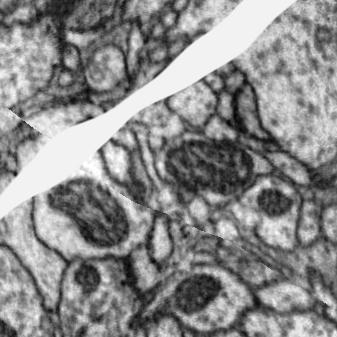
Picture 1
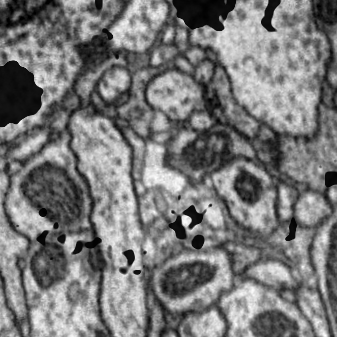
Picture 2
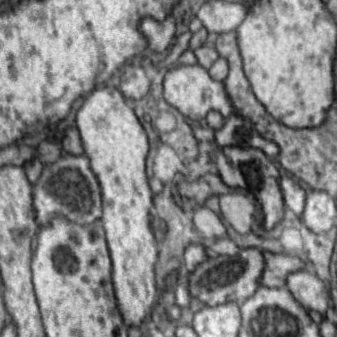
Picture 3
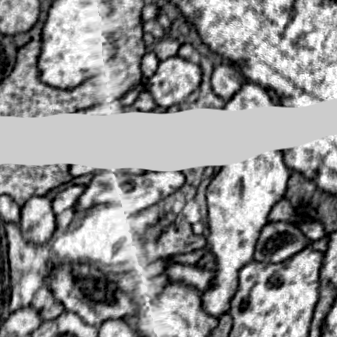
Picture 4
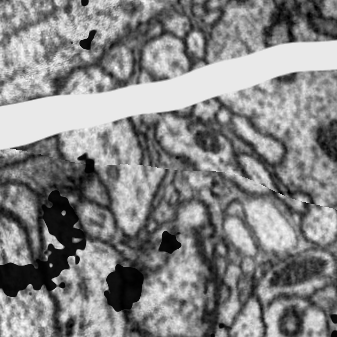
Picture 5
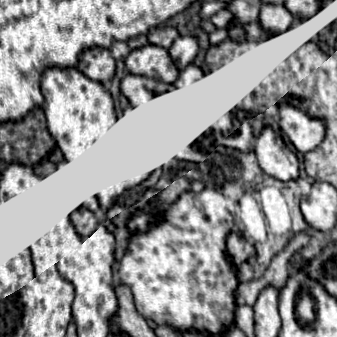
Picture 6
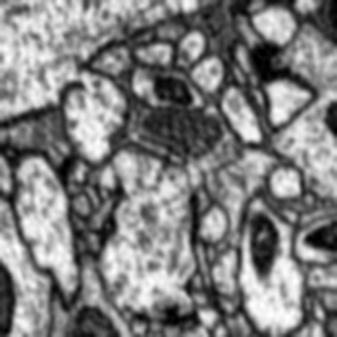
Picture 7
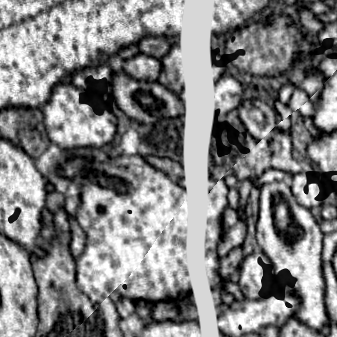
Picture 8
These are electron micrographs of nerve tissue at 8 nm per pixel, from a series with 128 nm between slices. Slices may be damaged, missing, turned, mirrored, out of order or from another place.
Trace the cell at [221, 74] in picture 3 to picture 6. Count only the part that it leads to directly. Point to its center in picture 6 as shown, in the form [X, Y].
[185, 49]

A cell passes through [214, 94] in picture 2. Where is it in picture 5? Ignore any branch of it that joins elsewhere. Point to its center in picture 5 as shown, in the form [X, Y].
[335, 145]

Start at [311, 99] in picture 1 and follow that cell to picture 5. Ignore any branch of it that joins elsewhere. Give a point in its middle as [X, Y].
[279, 38]

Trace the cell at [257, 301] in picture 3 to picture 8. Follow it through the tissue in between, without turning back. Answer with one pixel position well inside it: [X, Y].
[297, 258]

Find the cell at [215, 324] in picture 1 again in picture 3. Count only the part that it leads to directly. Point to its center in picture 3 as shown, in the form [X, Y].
[220, 280]

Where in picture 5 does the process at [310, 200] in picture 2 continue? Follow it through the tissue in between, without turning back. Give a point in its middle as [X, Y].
[321, 225]

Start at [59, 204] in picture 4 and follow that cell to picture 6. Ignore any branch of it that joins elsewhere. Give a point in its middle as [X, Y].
[273, 155]

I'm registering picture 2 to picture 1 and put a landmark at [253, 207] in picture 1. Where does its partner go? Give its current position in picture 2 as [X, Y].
[236, 197]

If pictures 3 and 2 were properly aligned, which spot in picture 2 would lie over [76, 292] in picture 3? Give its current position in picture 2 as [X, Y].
[63, 295]

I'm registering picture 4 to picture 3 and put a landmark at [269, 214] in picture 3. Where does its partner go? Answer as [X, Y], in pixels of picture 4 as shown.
[80, 231]

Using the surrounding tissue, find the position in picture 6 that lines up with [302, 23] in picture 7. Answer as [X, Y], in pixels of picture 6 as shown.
[309, 53]

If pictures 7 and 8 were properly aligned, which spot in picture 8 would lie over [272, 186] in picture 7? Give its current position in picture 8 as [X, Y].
[299, 196]

